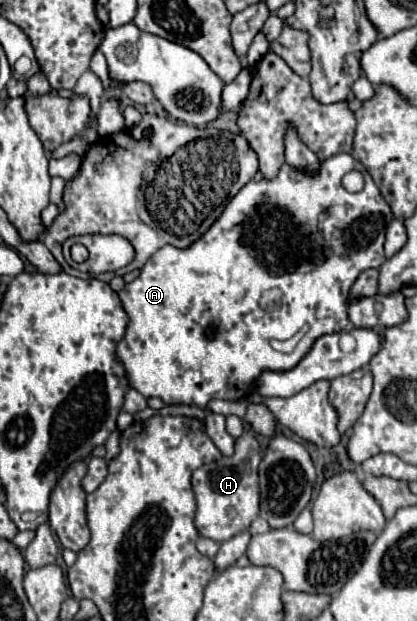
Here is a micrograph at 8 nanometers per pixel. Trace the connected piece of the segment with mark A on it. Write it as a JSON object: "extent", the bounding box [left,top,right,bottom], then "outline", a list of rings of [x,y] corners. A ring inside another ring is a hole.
{"extent":[116,153,392,407],"outline":[[[338,153],[332,155],[324,161],[320,161],[320,169],[316,173],[306,173],[304,169],[296,169],[288,163],[284,163],[278,171],[278,175],[274,179],[262,179],[262,181],[250,181],[246,183],[238,195],[226,205],[226,209],[222,211],[222,215],[218,217],[218,221],[212,225],[212,229],[208,229],[208,233],[204,233],[196,245],[188,247],[188,249],[172,249],[170,245],[162,247],[160,251],[156,251],[148,263],[140,269],[140,275],[136,281],[128,283],[122,289],[120,301],[124,305],[124,311],[130,317],[126,335],[120,341],[120,355],[118,355],[118,347],[116,347],[116,357],[120,359],[128,383],[132,389],[136,389],[138,393],[142,393],[146,399],[148,397],[160,397],[166,403],[184,403],[184,405],[198,405],[198,407],[206,407],[210,399],[226,399],[226,401],[240,401],[240,399],[248,399],[254,391],[256,381],[260,379],[260,375],[264,371],[290,371],[294,369],[302,357],[312,349],[314,341],[326,333],[338,333],[348,325],[348,311],[346,311],[346,299],[348,299],[348,291],[354,285],[354,281],[358,279],[358,275],[370,267],[380,267],[386,257],[384,257],[384,229],[388,227],[388,221],[392,221],[392,211],[388,207],[388,203],[384,201],[384,197],[380,195],[378,187],[374,185],[372,177],[368,175],[368,171],[364,169],[364,165],[360,161],[356,161],[352,155],[348,153]],[[358,169],[364,179],[366,185],[360,193],[348,193],[340,181],[344,177],[344,173]],[[270,291],[278,291],[280,297],[272,303],[264,303],[264,299],[268,297]],[[304,323],[310,323],[310,331],[302,337],[302,343],[298,343],[298,347],[294,349],[294,353],[284,355],[274,351],[268,341],[270,339],[290,339],[294,337]],[[210,325],[216,325],[216,337],[208,339],[206,337],[206,329]]]}

